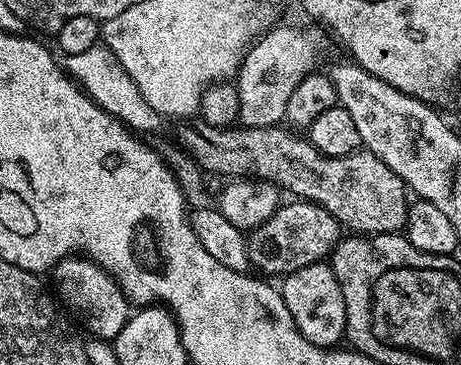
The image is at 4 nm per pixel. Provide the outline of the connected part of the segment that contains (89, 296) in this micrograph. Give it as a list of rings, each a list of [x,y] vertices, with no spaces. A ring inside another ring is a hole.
[[[76,253],[69,255],[67,259],[59,259],[50,272],[50,278],[56,286],[55,298],[61,304],[64,302],[76,314],[75,322],[80,322],[90,334],[112,341],[118,333],[122,333],[122,325],[126,325],[130,314],[130,304],[127,297],[120,292],[115,279],[93,259]]]

